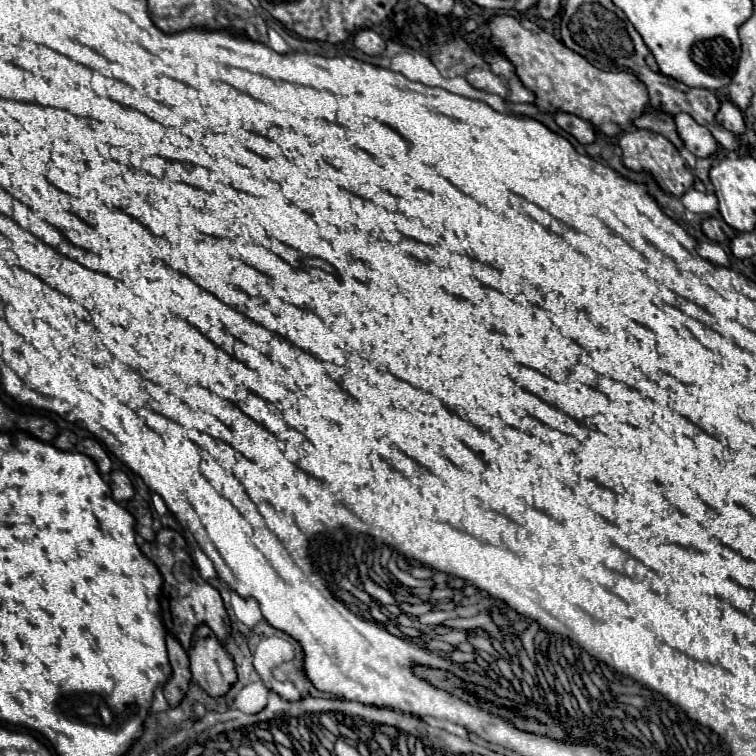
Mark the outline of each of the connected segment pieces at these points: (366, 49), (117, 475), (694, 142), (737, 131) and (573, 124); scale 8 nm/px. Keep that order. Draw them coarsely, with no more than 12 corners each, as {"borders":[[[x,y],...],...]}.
{"borders":[[[360,30],[354,46],[368,56],[380,56],[386,42],[374,30]],[[122,470],[110,474],[116,502],[131,500],[134,486]],[[676,114],[684,146],[698,158],[714,154],[716,140],[690,114]],[[722,102],[716,114],[734,136],[746,132],[742,112],[732,102]],[[560,112],[556,122],[580,144],[598,140],[592,124]]]}

